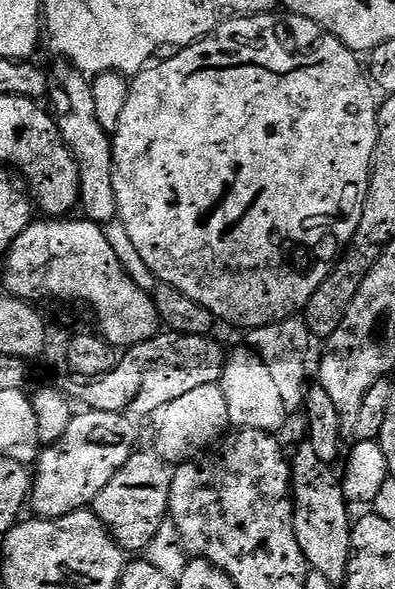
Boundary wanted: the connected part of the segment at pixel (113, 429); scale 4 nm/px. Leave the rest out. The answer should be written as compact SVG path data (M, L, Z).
M81 411L76 414L73 418L73 422L67 428L67 433L63 435L58 442L54 445L50 445L48 447L42 448L41 456L37 458L35 462L35 472L32 474L32 490L31 490L31 507L33 505L33 509L38 518L54 521L55 519L59 519L60 517L66 517L67 515L71 515L75 512L76 509L84 509L86 507L92 506L93 500L97 498L99 495L99 491L103 491L103 487L107 487L107 483L111 483L111 479L115 479L115 475L119 470L123 467L123 463L127 463L127 459L131 459L131 455L138 448L137 445L137 429L133 425L134 422L130 420L126 414L123 413L94 413L92 411Z

